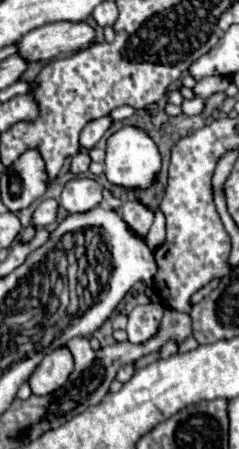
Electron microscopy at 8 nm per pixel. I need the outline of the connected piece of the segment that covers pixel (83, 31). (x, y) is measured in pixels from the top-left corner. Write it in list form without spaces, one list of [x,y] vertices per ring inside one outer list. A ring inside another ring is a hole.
[[[58,21],[26,33],[18,41],[18,55],[28,63],[50,61],[60,53],[88,47],[92,39],[94,39],[94,29],[90,25]]]

